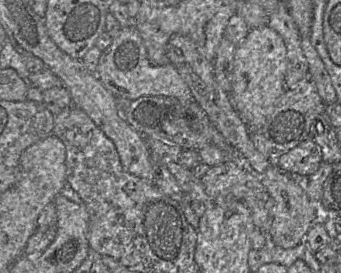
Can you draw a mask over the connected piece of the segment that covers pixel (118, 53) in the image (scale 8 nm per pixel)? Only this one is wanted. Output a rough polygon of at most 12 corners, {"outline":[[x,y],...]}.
{"outline":[[134,26],[94,74],[115,97],[193,101],[172,63],[150,62]]}

